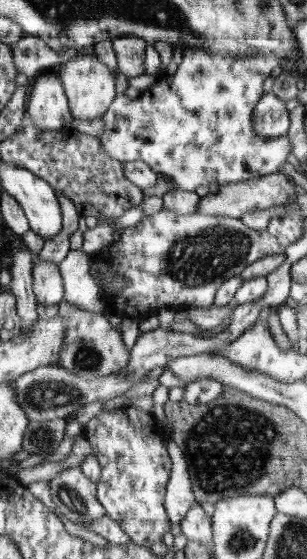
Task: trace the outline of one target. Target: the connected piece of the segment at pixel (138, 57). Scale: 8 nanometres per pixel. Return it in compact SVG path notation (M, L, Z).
M120 35L112 41L112 47L117 57L119 73L128 79L145 75L145 61L147 43L144 39L132 35Z

